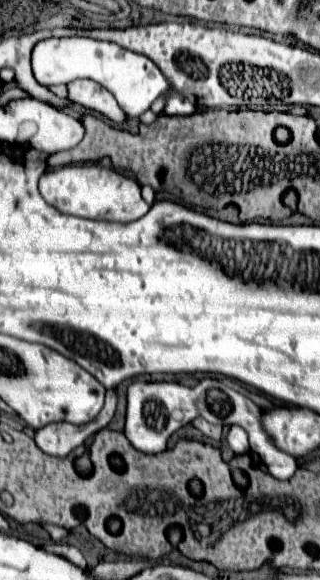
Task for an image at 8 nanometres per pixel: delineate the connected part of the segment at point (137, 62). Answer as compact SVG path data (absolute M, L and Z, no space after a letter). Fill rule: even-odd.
M60 37L60 39L44 39L40 41L32 51L32 73L34 79L40 85L58 85L68 83L74 79L92 79L106 87L122 105L124 113L128 117L140 117L144 111L150 109L150 105L158 99L166 99L164 113L166 115L188 115L196 109L184 95L180 95L170 81L164 77L164 73L158 69L158 65L134 51L126 51L116 43L98 41L90 37Z

